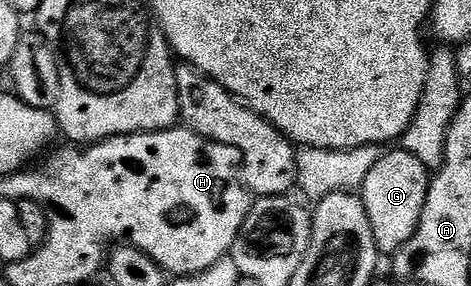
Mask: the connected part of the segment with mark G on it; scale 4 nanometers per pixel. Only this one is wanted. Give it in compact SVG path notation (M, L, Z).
M401 147L394 148L381 154L360 188L362 202L368 211L368 223L372 223L372 239L376 239L376 247L382 255L393 255L416 235L432 176L431 170L426 169L416 155Z

